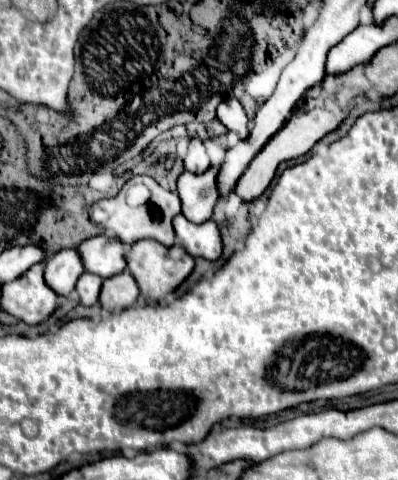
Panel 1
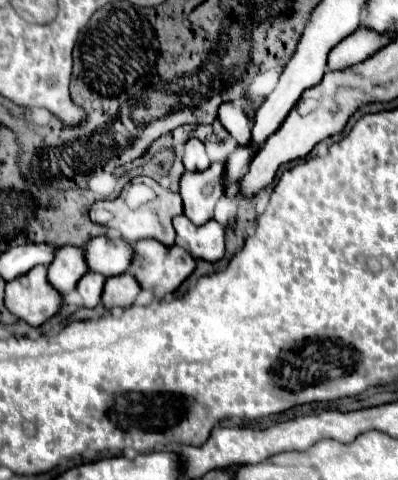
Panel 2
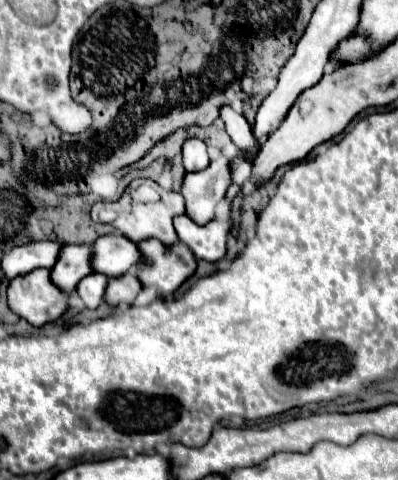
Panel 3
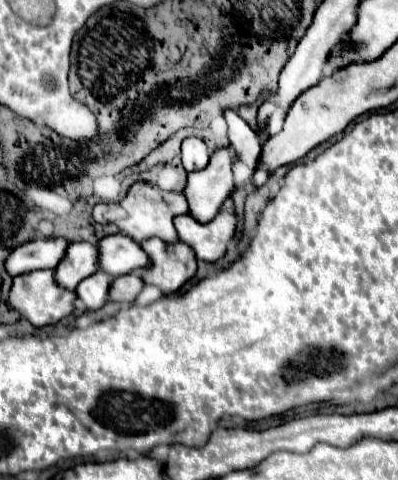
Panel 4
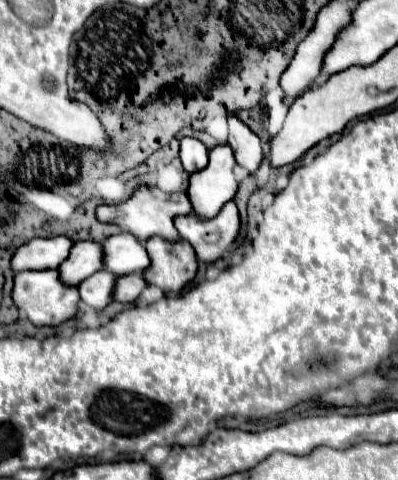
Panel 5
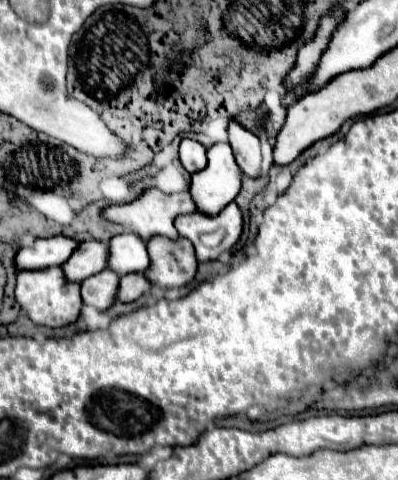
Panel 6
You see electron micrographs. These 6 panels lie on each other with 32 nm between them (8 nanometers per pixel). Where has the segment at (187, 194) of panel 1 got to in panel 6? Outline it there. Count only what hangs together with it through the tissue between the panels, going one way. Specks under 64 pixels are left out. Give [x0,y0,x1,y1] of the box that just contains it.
[190,144,240,214]

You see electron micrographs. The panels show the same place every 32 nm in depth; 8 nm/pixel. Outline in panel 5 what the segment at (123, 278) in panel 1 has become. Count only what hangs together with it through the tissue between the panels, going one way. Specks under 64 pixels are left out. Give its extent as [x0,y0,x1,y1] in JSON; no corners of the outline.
[114,272,146,304]

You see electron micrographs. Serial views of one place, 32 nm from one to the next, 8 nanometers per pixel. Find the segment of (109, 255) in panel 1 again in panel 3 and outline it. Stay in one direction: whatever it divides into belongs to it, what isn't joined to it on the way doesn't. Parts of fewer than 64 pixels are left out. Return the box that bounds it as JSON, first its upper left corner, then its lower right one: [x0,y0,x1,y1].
[92,234,140,278]

